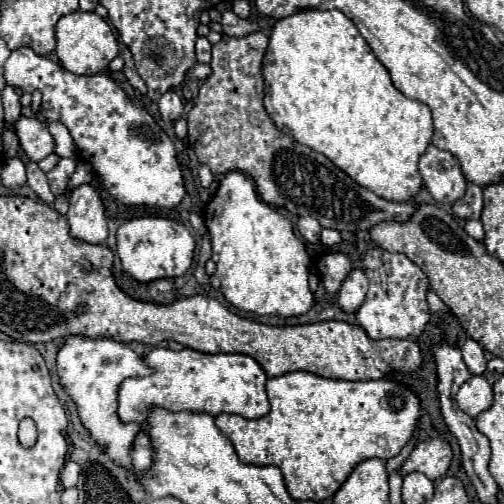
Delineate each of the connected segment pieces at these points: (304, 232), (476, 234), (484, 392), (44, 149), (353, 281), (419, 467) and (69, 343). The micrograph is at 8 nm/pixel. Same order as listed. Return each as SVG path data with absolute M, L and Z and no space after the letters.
M309 216L299 218L299 222L297 222L297 230L299 230L299 234L303 236L305 242L319 242L321 226L319 226L319 222L317 222L315 218L309 218Z
M469 220L467 224L465 224L465 232L471 236L471 238L475 238L475 240L483 240L483 236L485 236L485 232L483 232L483 226L481 226L481 222L479 220Z
M471 376L473 380L467 380L459 392L457 392L457 404L459 408L475 418L479 412L487 410L493 402L493 390L491 384L487 380L483 380L483 376Z
M21 116L15 122L15 134L31 162L39 162L53 152L53 136L49 134L47 124L37 118Z
M353 268L349 272L349 276L343 280L339 296L337 296L341 310L347 314L355 314L359 310L359 304L363 304L363 300L365 300L367 286L369 286L369 280L367 280L365 272L359 268Z
M429 438L429 440L419 442L413 448L409 458L399 468L399 474L405 476L409 472L421 472L429 480L435 480L435 478L441 478L447 472L451 458L453 458L451 446L445 440Z
M69 336L57 354L57 374L61 378L67 394L77 402L79 416L97 444L107 448L111 460L127 470L131 470L131 446L133 438L139 432L135 422L123 424L117 418L117 390L125 378L131 376L149 376L153 370L145 366L141 356L117 340L93 340L81 336Z

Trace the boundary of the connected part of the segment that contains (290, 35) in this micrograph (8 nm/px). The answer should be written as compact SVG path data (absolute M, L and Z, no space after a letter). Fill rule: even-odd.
M301 10L295 12L287 18L277 20L277 24L273 26L273 32L269 36L269 44L265 50L265 58L263 58L263 78L265 78L265 98L263 98L263 106L265 112L269 114L269 118L275 122L275 126L279 130L283 130L285 134L293 136L297 142L309 146L315 152L325 154L337 168L341 168L343 172L347 172L357 184L363 184L363 188L375 192L377 196L383 196L385 200L395 200L395 202L409 202L423 186L423 180L419 176L417 170L417 162L419 156L425 152L425 148L431 142L433 136L433 120L431 120L431 110L427 104L421 104L417 100L409 100L405 98L391 82L389 70L377 60L377 56L373 54L373 50L369 48L369 44L365 42L365 38L359 34L359 30L355 28L355 24L339 10Z

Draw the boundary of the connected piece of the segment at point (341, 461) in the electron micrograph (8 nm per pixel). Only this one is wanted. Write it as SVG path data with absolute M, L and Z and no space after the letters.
M287 372L279 378L269 378L265 388L271 402L271 410L265 416L247 420L237 414L219 414L215 416L215 424L233 442L243 464L277 466L283 472L285 486L295 500L323 502L341 488L359 462L367 458L389 460L397 456L409 442L419 418L419 398L405 386L391 380L345 382L321 378L311 372Z

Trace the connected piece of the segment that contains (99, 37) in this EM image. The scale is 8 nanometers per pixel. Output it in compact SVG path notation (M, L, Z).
M75 10L67 16L63 16L55 26L55 36L57 36L57 56L63 64L63 68L73 72L73 74L105 72L109 62L119 54L117 38L113 34L111 26L95 12Z

